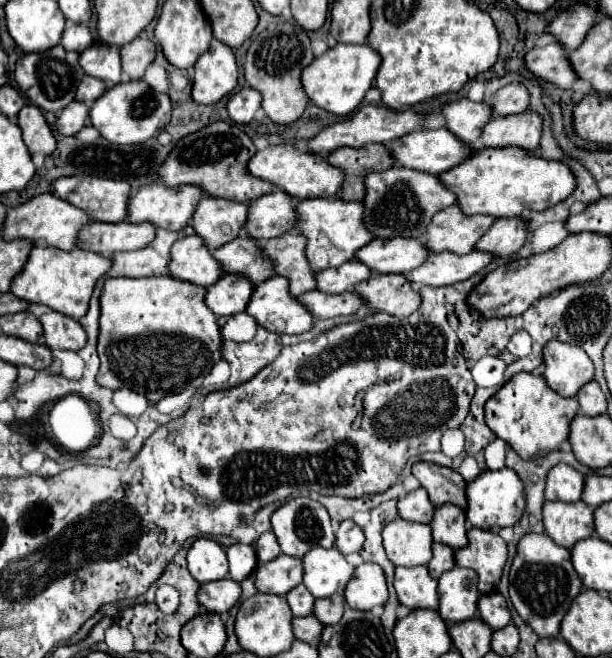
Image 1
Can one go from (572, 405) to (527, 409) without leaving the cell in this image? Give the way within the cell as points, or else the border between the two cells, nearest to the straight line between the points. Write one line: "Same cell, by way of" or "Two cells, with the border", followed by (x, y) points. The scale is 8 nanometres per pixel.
Same cell, by way of (550, 413)

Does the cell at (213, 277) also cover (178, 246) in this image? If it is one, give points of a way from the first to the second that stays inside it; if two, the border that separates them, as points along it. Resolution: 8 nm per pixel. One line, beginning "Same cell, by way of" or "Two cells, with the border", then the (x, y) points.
Same cell, by way of (206, 277)

